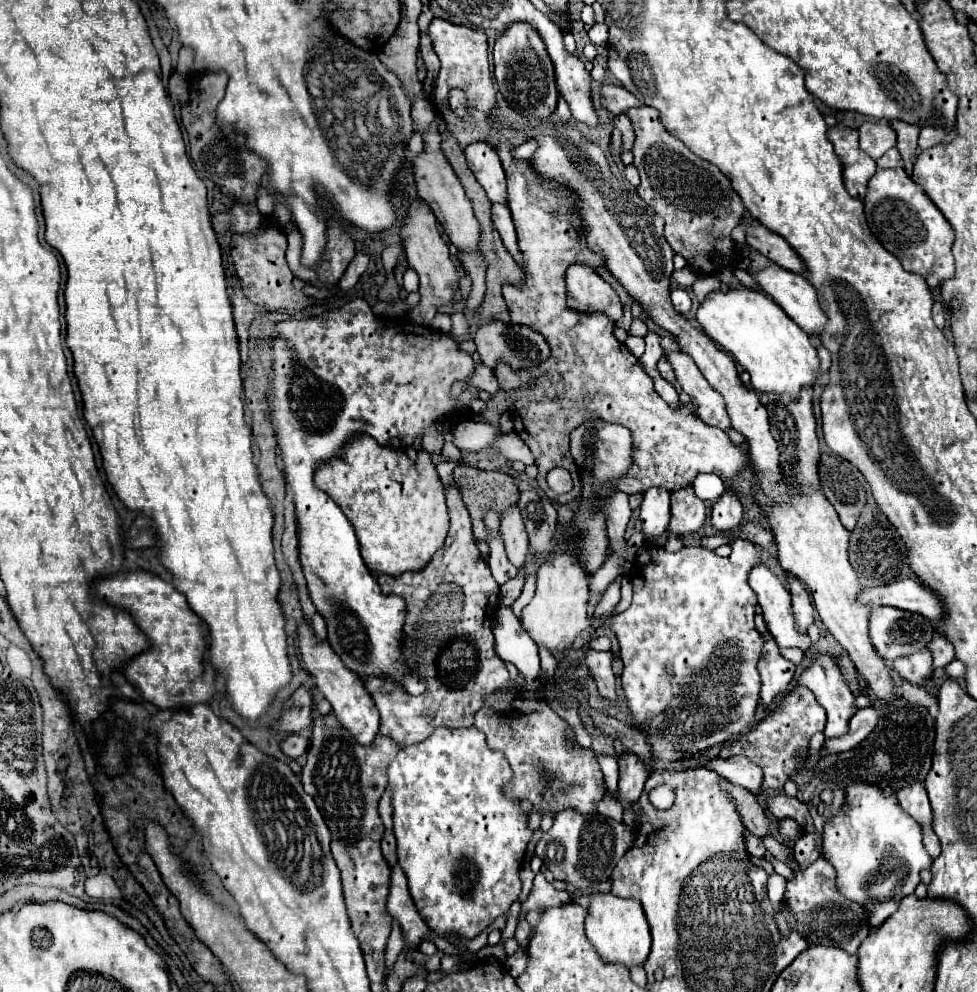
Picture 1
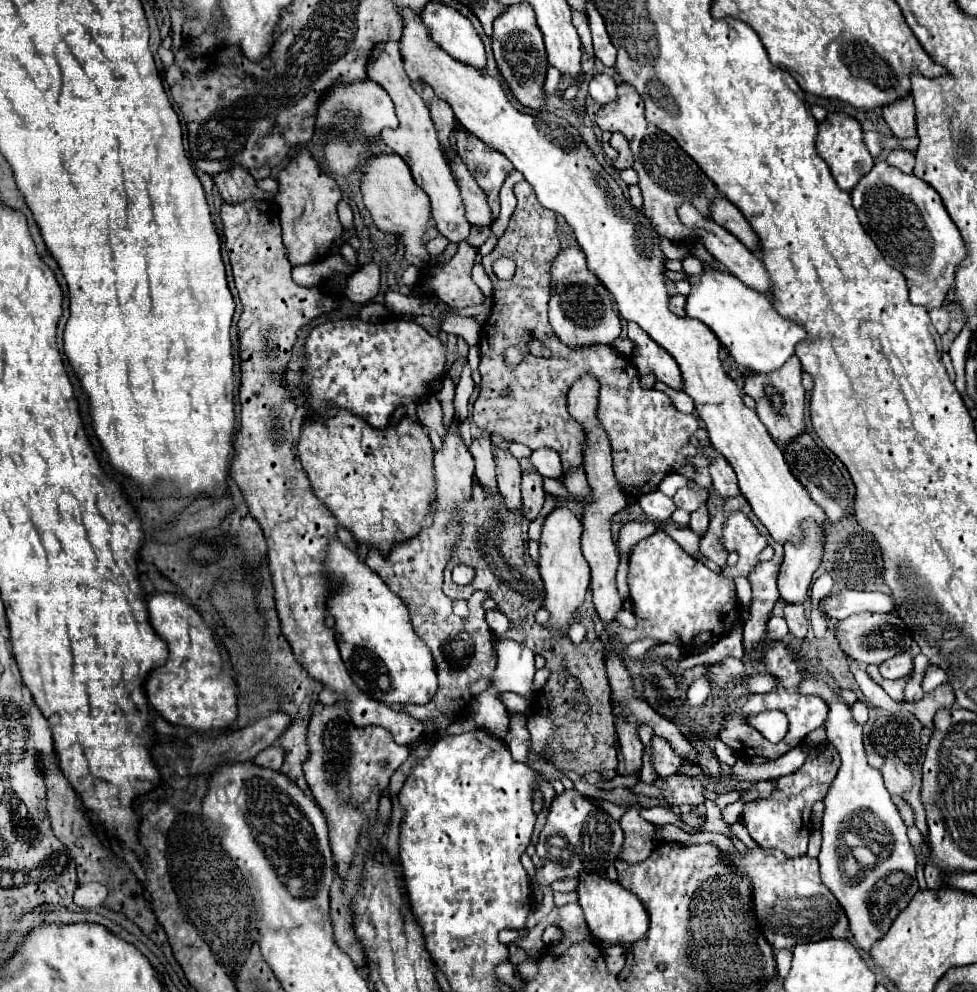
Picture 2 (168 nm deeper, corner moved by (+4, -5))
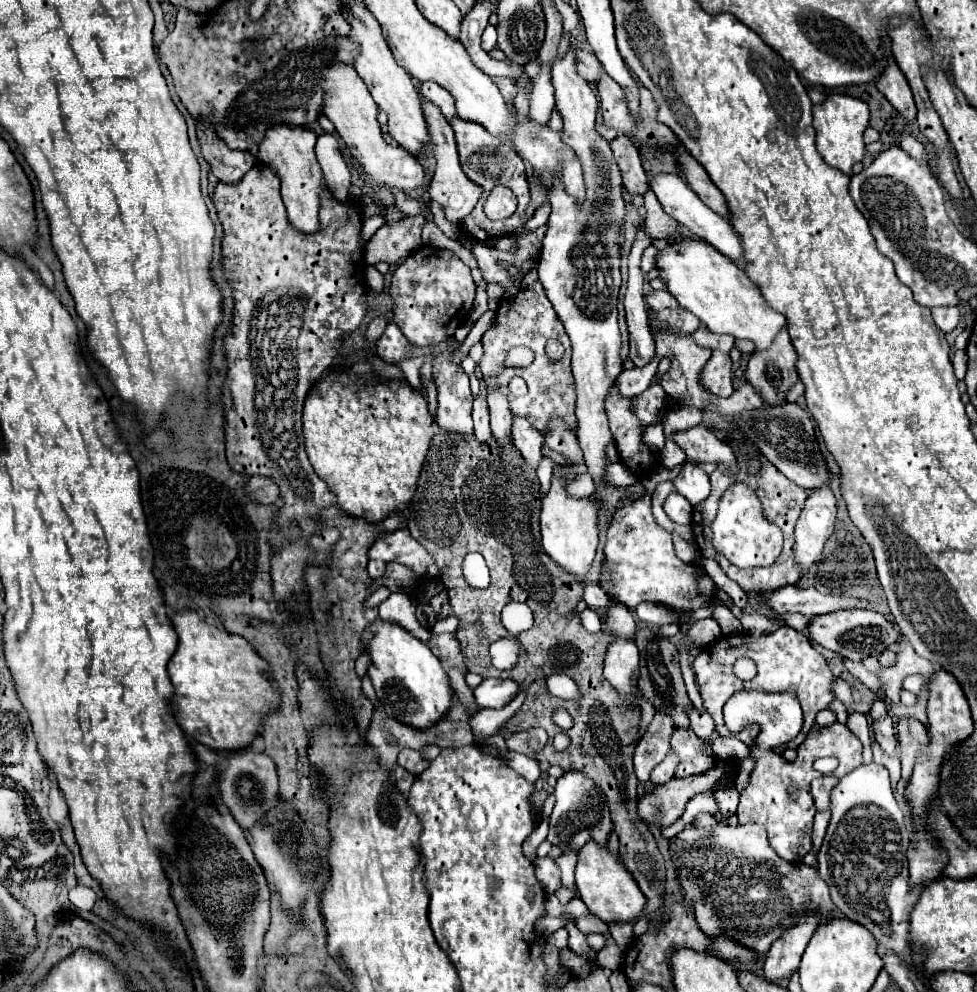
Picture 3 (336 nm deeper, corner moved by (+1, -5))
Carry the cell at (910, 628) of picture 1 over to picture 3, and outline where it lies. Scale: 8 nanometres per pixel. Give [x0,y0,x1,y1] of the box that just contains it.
[809,609,897,661]

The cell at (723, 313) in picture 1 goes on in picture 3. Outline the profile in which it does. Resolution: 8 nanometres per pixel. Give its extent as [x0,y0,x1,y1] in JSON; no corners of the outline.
[655,235,787,351]

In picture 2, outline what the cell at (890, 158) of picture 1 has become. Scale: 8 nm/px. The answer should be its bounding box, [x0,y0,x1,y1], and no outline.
[886,149,914,173]

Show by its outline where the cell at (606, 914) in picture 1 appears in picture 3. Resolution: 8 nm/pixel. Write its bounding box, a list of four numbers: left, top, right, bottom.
[575,843,647,921]

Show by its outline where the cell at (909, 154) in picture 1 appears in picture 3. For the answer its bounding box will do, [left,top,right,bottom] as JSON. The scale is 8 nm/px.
[877,45,915,119]

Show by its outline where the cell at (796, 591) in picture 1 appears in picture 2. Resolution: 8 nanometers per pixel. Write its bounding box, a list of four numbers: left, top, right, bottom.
[778,523,822,605]

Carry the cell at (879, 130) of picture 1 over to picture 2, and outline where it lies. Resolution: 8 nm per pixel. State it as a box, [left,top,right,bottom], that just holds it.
[864,131,884,159]

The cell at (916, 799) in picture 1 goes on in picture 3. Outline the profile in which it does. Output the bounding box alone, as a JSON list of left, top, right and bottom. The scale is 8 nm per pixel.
[873,717,897,755]

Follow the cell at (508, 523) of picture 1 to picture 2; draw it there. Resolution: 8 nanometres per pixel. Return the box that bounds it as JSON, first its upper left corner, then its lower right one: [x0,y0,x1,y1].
[494,447,520,513]

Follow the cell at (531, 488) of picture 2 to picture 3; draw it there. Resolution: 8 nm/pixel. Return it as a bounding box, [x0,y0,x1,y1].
[513,417,545,467]

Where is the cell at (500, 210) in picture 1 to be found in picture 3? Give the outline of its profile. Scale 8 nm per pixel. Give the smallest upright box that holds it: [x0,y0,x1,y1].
[421,95,481,225]

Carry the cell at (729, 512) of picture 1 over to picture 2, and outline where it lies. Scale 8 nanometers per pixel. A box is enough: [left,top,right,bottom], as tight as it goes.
[708,449,740,499]

